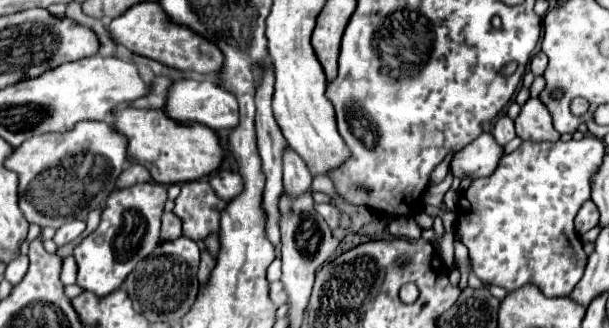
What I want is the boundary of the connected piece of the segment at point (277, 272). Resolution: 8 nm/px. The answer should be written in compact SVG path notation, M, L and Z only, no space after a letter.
M281 238L280 243L273 243L276 248L276 258L270 264L267 269L267 279L269 281L269 295L270 295L270 283L276 283L280 281L282 275L282 261L281 261Z

